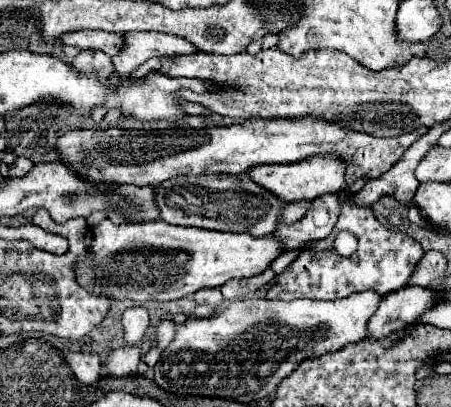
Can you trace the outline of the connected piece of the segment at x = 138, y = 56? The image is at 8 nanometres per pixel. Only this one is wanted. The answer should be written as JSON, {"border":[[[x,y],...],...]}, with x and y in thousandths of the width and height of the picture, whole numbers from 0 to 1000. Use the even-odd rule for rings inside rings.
{"border":[[[279,79],[271,84],[271,93],[275,108],[266,113],[266,128],[248,143],[262,187],[288,182],[297,167],[341,138],[390,138],[435,123],[421,103],[355,79]]]}

